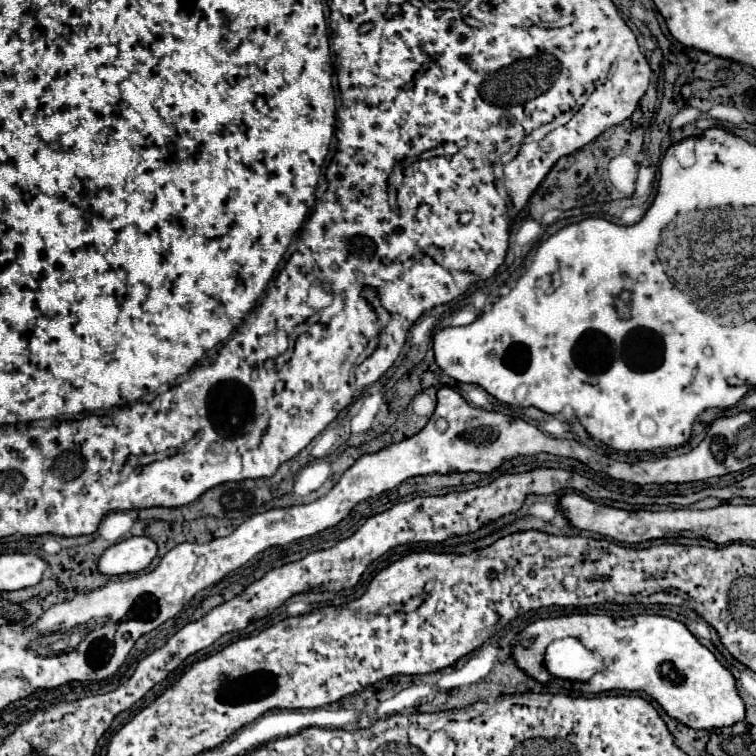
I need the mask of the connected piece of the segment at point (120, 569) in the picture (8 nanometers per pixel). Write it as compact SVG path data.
M133 536L109 546L101 560L99 572L109 576L137 574L145 570L157 556L157 544L149 536Z

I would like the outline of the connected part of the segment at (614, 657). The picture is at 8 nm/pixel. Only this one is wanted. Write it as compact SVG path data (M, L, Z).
M571 614L571 616L559 616L559 618L547 618L547 620L537 620L529 624L515 642L513 648L513 658L521 670L525 670L531 678L535 678L541 684L549 684L551 674L543 670L543 650L559 638L579 638L587 650L599 654L603 658L603 664L607 668L607 678L603 680L607 690L641 690L653 696L671 718L683 722L689 728L723 728L723 726L733 726L735 722L741 722L745 718L745 704L741 696L737 694L735 678L729 668L725 668L709 648L705 648L691 632L689 628L673 618L667 616L636 616L625 618L613 618L605 614Z

